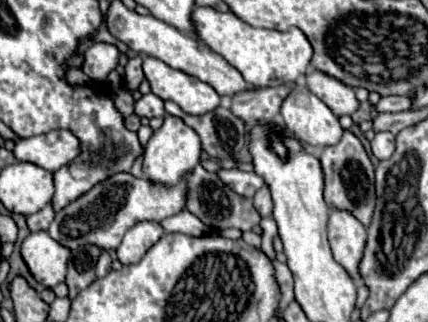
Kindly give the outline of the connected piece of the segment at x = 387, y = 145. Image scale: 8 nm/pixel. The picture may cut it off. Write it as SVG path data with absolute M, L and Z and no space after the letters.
M388 131L376 133L370 145L372 145L372 153L376 159L388 159L394 153L394 135Z

